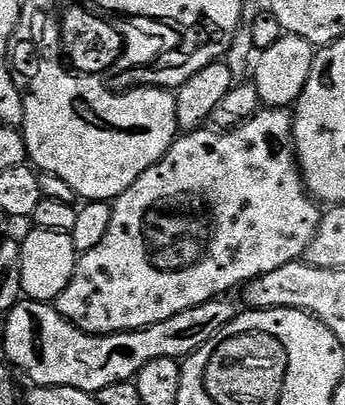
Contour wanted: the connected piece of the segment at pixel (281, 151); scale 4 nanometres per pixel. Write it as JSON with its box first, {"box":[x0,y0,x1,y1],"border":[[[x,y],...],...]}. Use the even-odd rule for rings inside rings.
{"box":[55,109,323,335],"border":[[[262,109],[233,131],[222,133],[216,129],[198,129],[178,134],[162,159],[151,165],[151,169],[147,169],[147,173],[143,173],[139,181],[131,185],[131,189],[112,200],[111,206],[111,225],[107,225],[103,241],[99,241],[95,249],[84,252],[78,258],[77,268],[67,289],[63,289],[61,296],[55,300],[58,313],[89,335],[114,335],[120,331],[138,331],[144,327],[159,325],[159,321],[167,321],[167,317],[175,317],[175,313],[183,313],[187,309],[224,296],[229,293],[225,291],[232,287],[240,288],[255,277],[271,273],[271,269],[279,269],[279,265],[298,262],[304,256],[307,245],[311,245],[311,237],[315,237],[323,214],[322,208],[305,189],[305,180],[301,177],[293,149],[293,116],[285,109]]]}

